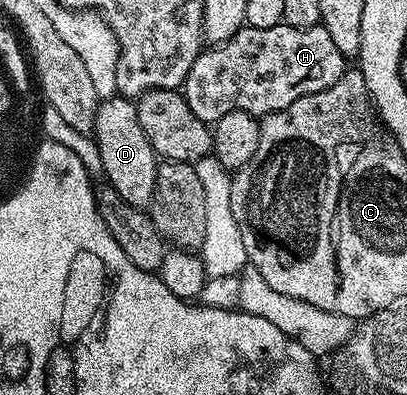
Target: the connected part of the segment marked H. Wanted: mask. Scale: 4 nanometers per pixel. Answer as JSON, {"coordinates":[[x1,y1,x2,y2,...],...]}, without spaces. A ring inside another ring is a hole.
{"coordinates":[[282,22,275,26,267,26,267,30,242,26,231,39,225,40,223,43,216,46,206,47,199,53,185,79,183,95,187,102,187,106,191,106,191,114,195,114,195,118,199,118,204,124,211,126,219,118,223,118,223,114,231,114,231,110,243,110,247,114,251,114,258,118,267,117,272,112,278,112,287,106,291,106,291,102,295,102,307,94,319,94,319,90,327,90,335,82,339,82,339,78,345,71,347,71,347,57,336,48,335,42,331,42,331,34,327,34,327,30,322,28,320,24,311,26,310,28,296,28,295,26]]}

